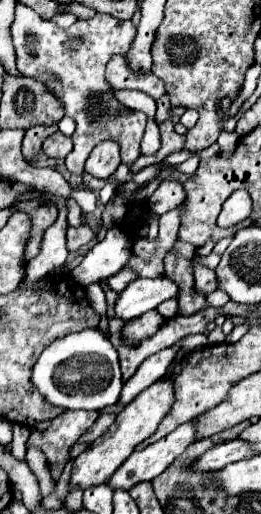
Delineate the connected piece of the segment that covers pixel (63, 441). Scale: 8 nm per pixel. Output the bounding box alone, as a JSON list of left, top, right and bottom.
[28,410,98,480]

